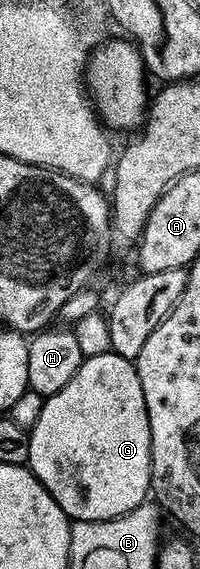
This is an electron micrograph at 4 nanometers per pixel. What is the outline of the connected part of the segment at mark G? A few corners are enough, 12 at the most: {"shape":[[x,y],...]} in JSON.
{"shape":[[85,358],[32,426],[27,467],[69,519],[152,484],[136,363]]}

